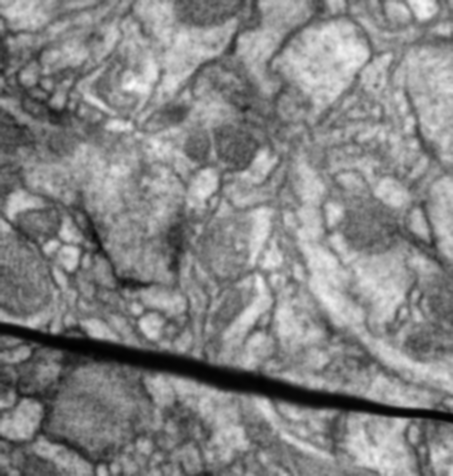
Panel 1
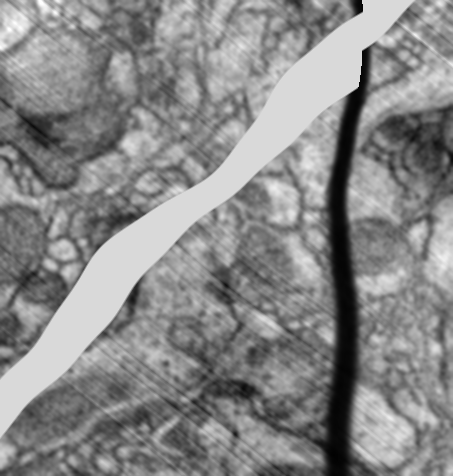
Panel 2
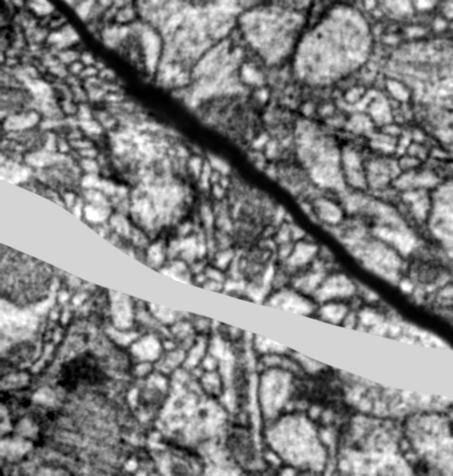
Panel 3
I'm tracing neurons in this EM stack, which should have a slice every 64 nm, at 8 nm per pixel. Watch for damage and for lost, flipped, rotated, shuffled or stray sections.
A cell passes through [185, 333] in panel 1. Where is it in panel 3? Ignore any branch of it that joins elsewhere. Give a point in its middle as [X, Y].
[182, 329]

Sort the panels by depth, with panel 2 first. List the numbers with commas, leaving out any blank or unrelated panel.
2, 1, 3

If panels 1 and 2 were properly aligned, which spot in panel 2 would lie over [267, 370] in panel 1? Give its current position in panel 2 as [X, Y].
[253, 110]

